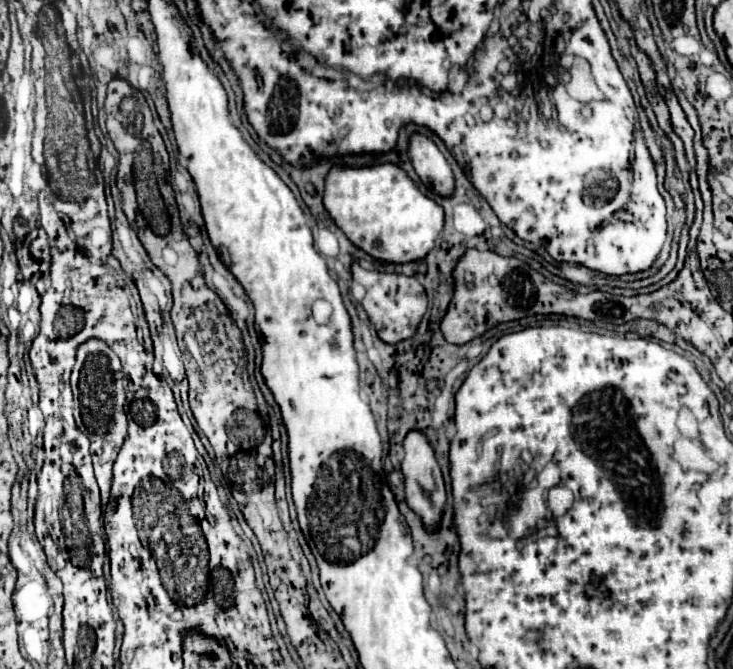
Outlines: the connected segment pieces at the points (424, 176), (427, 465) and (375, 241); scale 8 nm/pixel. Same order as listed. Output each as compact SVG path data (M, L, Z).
M413 135L409 145L409 157L413 161L415 173L427 187L431 187L441 197L453 195L455 181L451 167L431 139L427 139L425 135Z
M419 429L407 433L407 437L403 441L403 449L405 449L405 457L401 461L401 469L403 469L403 475L405 475L407 505L423 519L425 527L429 531L433 531L433 529L439 527L439 519L441 519L445 499L447 499L445 483L443 483L443 475L441 475L441 469L439 469L437 459L435 459L435 451L433 451L427 435Z
M373 165L373 167L333 167L325 181L323 205L335 225L345 233L345 237L361 251L371 255L381 263L411 263L423 259L433 247L439 231L443 229L443 209L429 197L425 197L415 183L407 177L407 173L393 165Z

